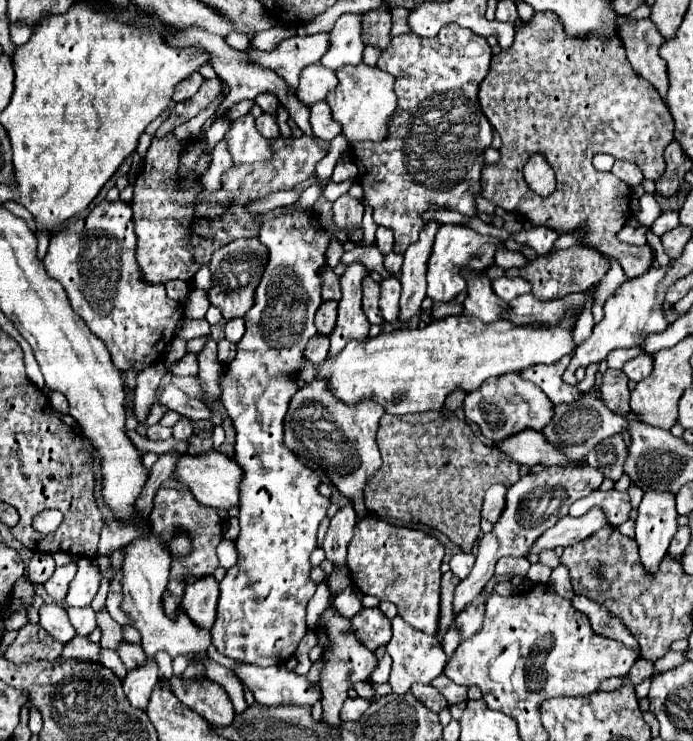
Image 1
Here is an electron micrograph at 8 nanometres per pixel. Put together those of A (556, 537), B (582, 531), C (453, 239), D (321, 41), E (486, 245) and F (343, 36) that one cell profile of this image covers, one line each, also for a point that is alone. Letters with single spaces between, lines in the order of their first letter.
A B
C E
D
F

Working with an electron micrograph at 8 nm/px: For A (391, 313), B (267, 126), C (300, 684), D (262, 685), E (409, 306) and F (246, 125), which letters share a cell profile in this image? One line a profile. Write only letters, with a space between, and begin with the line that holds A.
A
B
C D
E
F

